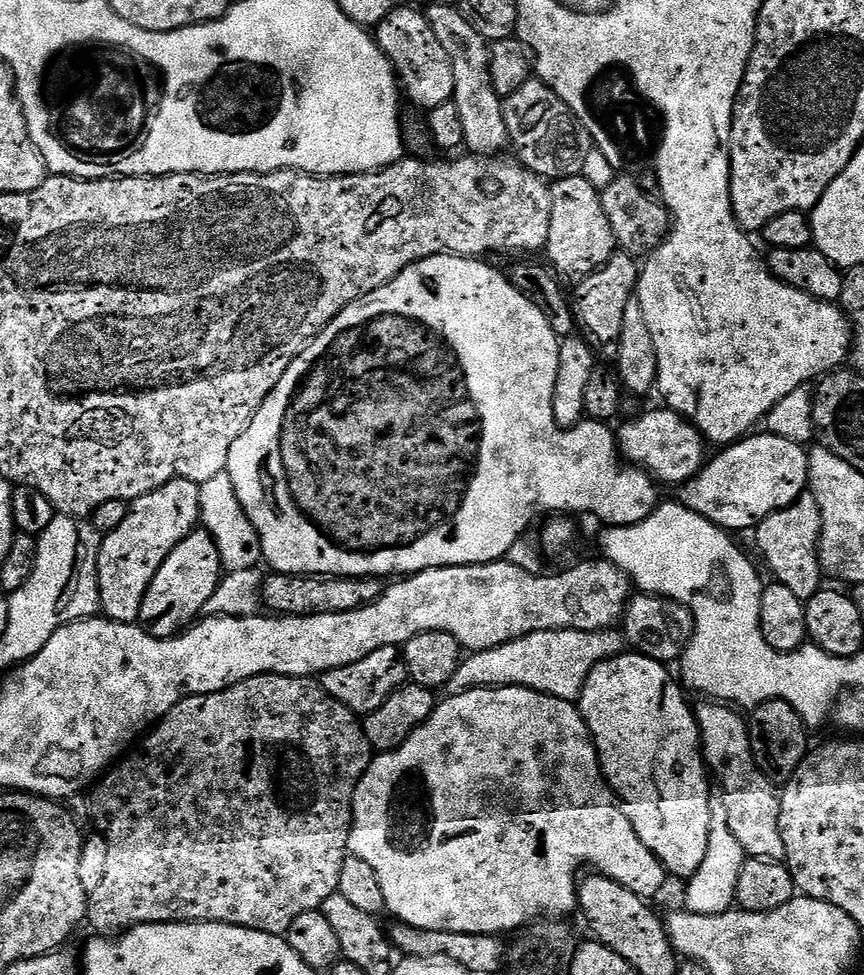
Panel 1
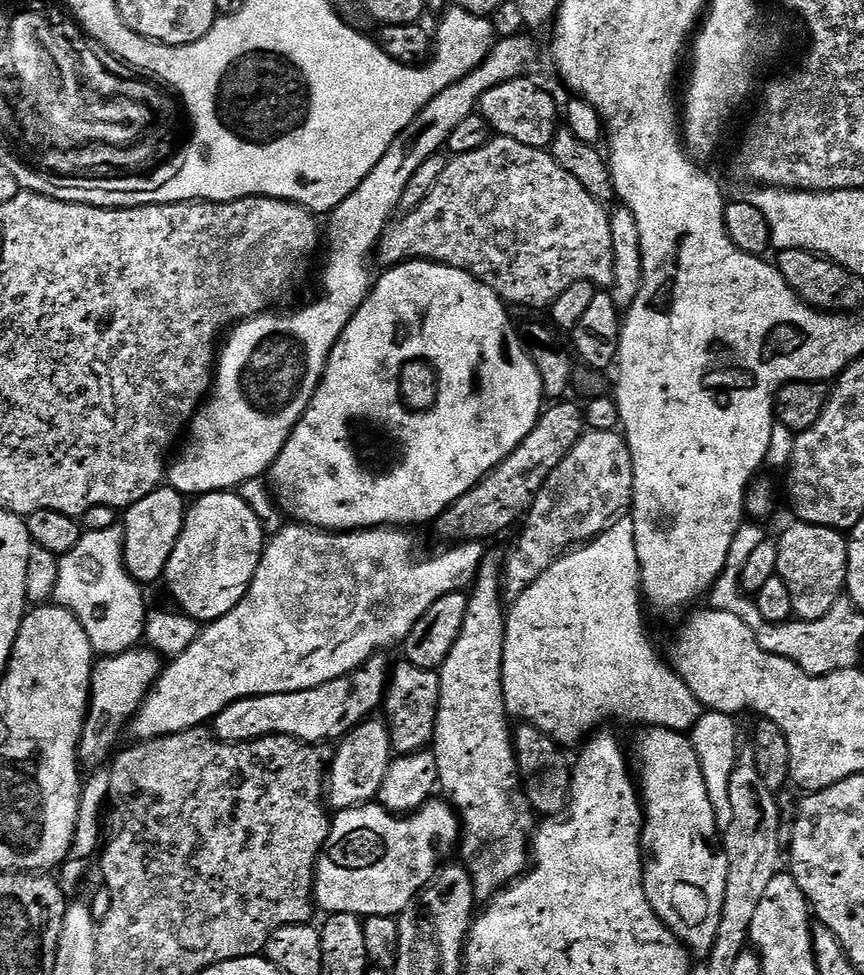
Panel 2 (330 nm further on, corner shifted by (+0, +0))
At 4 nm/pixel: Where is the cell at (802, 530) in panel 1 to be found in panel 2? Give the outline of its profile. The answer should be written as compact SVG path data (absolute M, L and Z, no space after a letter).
M792 522L792 525L778 536L778 566L776 574L786 582L790 590L792 614L797 620L817 620L822 614L830 614L830 606L842 599L848 582L848 542L843 532L834 528L823 528L813 524Z

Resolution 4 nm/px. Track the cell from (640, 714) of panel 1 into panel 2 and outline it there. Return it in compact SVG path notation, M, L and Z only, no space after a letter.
M645 727L644 732L636 740L636 760L640 763L640 776L638 772L638 788L642 793L642 803L644 806L644 839L642 847L644 849L644 889L646 898L650 906L656 911L656 917L665 926L672 929L673 934L683 942L689 953L700 958L707 957L714 946L714 938L718 934L718 922L722 914L722 902L726 894L726 858L722 855L722 844L718 839L718 829L716 827L716 815L714 806L710 806L710 794L706 794L706 778L702 778L702 766L698 762L698 754L694 750L691 739L685 733L675 732L669 728Z

